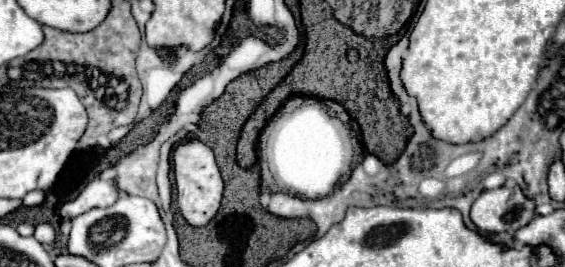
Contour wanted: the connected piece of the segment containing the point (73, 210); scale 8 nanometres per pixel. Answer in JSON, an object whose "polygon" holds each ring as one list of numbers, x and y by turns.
{"polygon":[[94,179,80,191,80,195,74,201,62,205,60,215,62,219,74,219,94,207,110,207,116,199,118,199,118,187,114,181]]}

